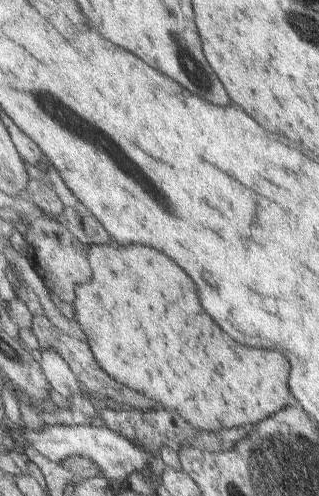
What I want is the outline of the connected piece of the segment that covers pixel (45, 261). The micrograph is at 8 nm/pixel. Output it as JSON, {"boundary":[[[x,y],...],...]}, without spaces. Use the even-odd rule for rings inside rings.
{"boundary":[[[57,221],[29,222],[28,229],[25,232],[27,232],[27,245],[35,255],[40,270],[43,271],[39,274],[43,276],[41,280],[44,286],[57,295],[61,301],[74,308],[75,289],[93,278],[93,270],[87,262],[85,252],[81,250],[81,242]]]}

